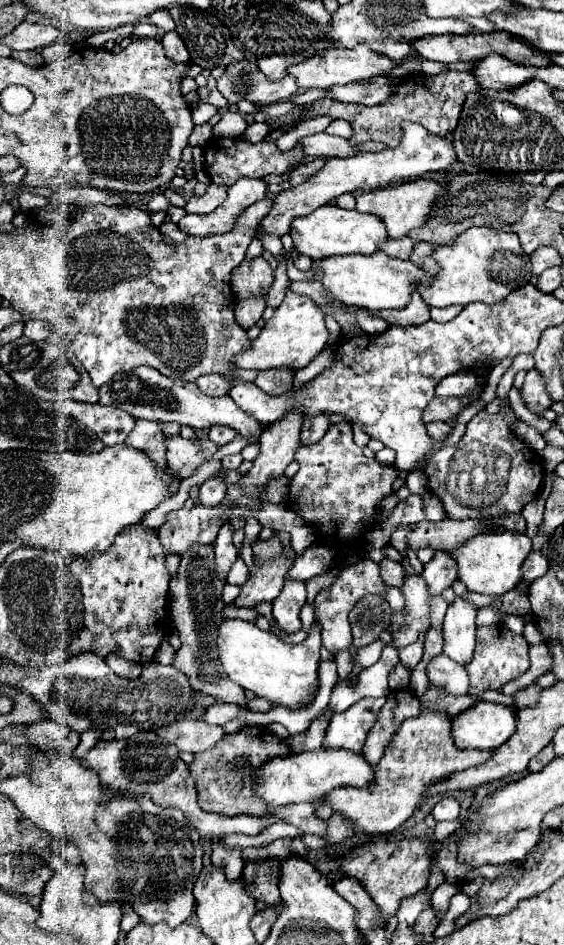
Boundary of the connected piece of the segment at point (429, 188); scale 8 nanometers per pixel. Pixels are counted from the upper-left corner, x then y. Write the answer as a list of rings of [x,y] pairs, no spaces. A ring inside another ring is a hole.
[[[415,179],[415,181],[405,181],[399,185],[389,185],[389,187],[361,193],[361,195],[357,195],[357,207],[355,209],[359,213],[373,213],[373,215],[381,217],[385,221],[387,235],[391,239],[399,239],[399,237],[405,237],[417,225],[423,225],[427,221],[427,215],[431,213],[431,205],[441,193],[443,193],[441,183],[427,181],[427,179]]]

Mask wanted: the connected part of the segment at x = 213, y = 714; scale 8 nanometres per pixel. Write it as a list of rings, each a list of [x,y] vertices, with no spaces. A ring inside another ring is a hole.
[[[219,703],[219,705],[211,705],[205,713],[205,721],[213,723],[213,725],[223,725],[231,719],[239,719],[241,717],[241,707],[237,705],[227,705],[227,703]]]

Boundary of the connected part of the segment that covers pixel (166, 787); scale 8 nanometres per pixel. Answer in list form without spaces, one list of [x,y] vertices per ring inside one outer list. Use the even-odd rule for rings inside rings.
[[[139,733],[131,739],[113,739],[113,741],[99,741],[85,757],[83,765],[93,767],[99,777],[101,785],[109,787],[111,791],[119,795],[151,795],[153,803],[159,807],[177,807],[185,813],[185,817],[195,823],[195,829],[211,839],[211,837],[225,837],[231,833],[245,833],[245,835],[259,835],[265,827],[285,821],[295,825],[301,833],[317,833],[325,835],[327,823],[315,817],[315,807],[309,805],[283,805],[275,807],[273,813],[251,817],[251,815],[237,815],[237,817],[223,817],[217,813],[205,813],[197,805],[197,791],[195,781],[191,779],[187,763],[179,757],[179,751],[175,745],[163,741],[155,733]]]

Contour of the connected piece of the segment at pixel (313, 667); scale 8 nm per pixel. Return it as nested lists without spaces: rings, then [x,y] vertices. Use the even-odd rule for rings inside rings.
[[[223,619],[217,647],[219,661],[227,677],[243,689],[253,691],[257,697],[273,701],[275,705],[299,709],[317,691],[315,681],[322,647],[319,623],[313,623],[313,627],[307,631],[305,641],[291,645],[281,641],[273,631],[261,631],[255,623],[247,623],[241,619]]]

